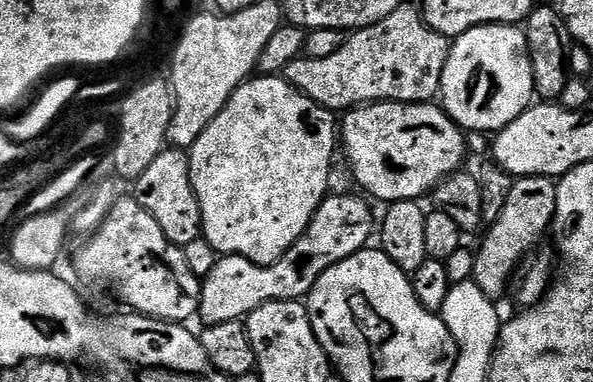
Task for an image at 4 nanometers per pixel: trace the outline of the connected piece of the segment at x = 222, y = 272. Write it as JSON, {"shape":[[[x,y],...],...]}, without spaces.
{"shape":[[[327,194],[316,209],[306,232],[294,242],[292,249],[288,249],[288,253],[284,253],[284,257],[280,257],[280,261],[267,267],[261,267],[239,255],[224,255],[218,258],[216,265],[212,265],[212,273],[208,273],[208,277],[202,280],[197,318],[203,319],[201,322],[207,327],[224,325],[224,321],[245,320],[247,315],[251,315],[253,311],[260,309],[260,305],[265,303],[305,300],[325,271],[332,269],[332,265],[336,265],[363,250],[369,244],[366,242],[369,241],[370,234],[373,231],[375,234],[376,231],[376,215],[374,219],[373,209],[365,203],[367,200],[361,194],[358,194],[359,196],[334,194]]]}

